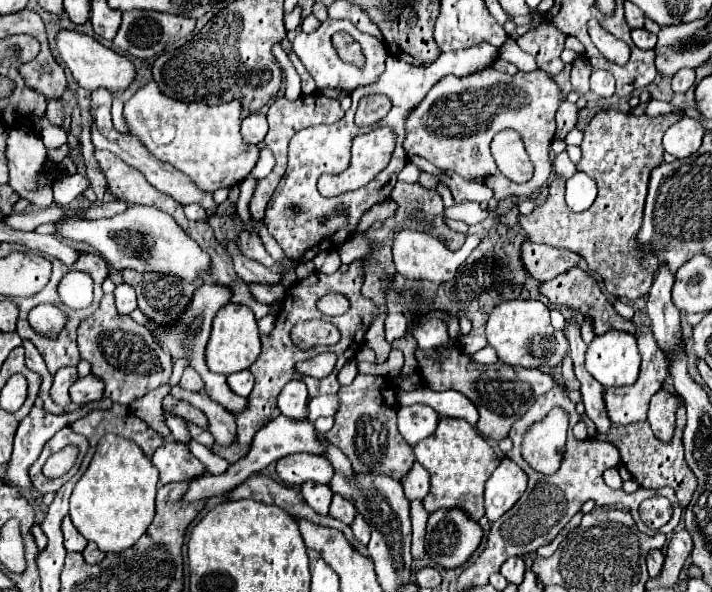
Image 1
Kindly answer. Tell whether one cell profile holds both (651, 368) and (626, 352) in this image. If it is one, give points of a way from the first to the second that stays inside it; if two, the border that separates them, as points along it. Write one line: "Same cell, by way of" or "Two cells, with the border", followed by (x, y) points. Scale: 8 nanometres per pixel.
Two cells, with the border (606, 388), (630, 386), (634, 385), (634, 383), (638, 380), (641, 367), (641, 355), (637, 346), (637, 338)

